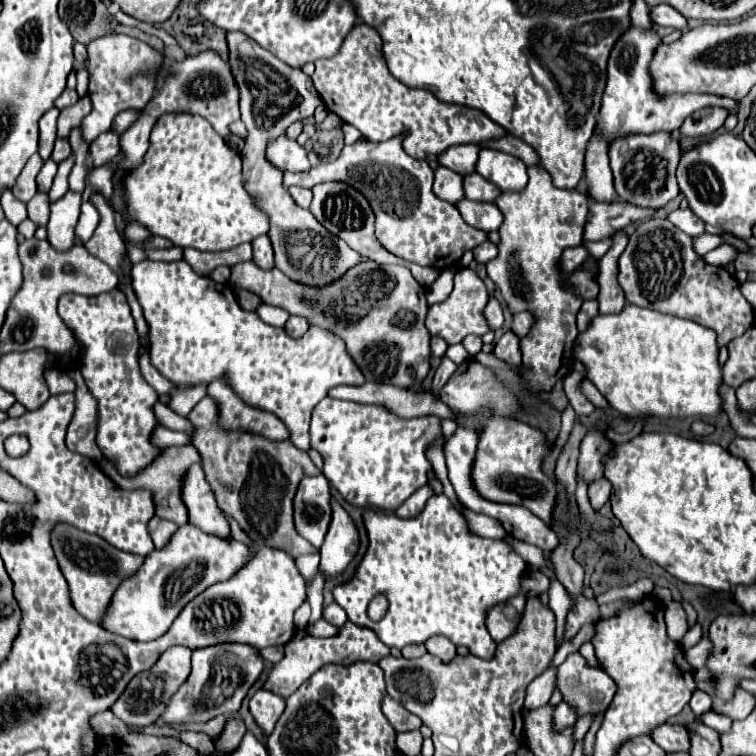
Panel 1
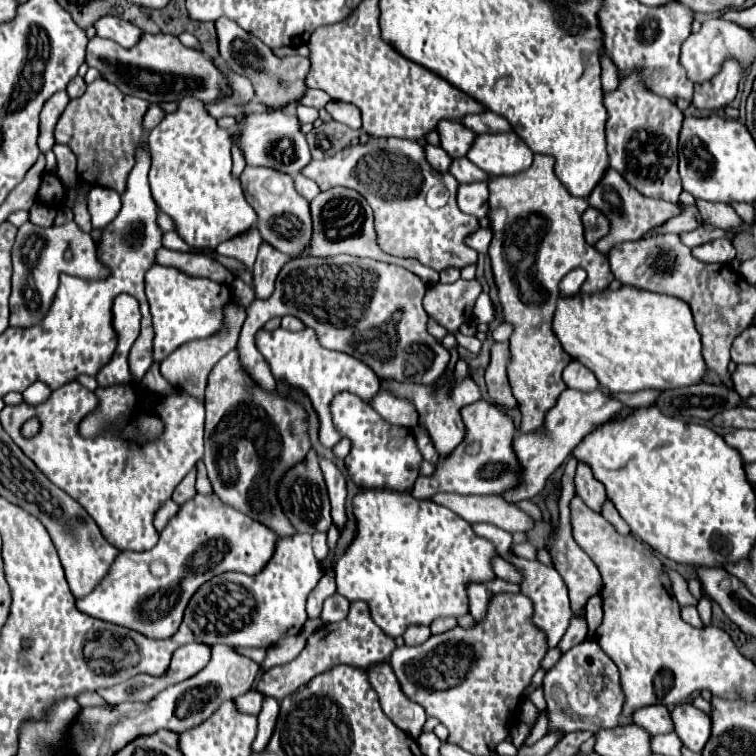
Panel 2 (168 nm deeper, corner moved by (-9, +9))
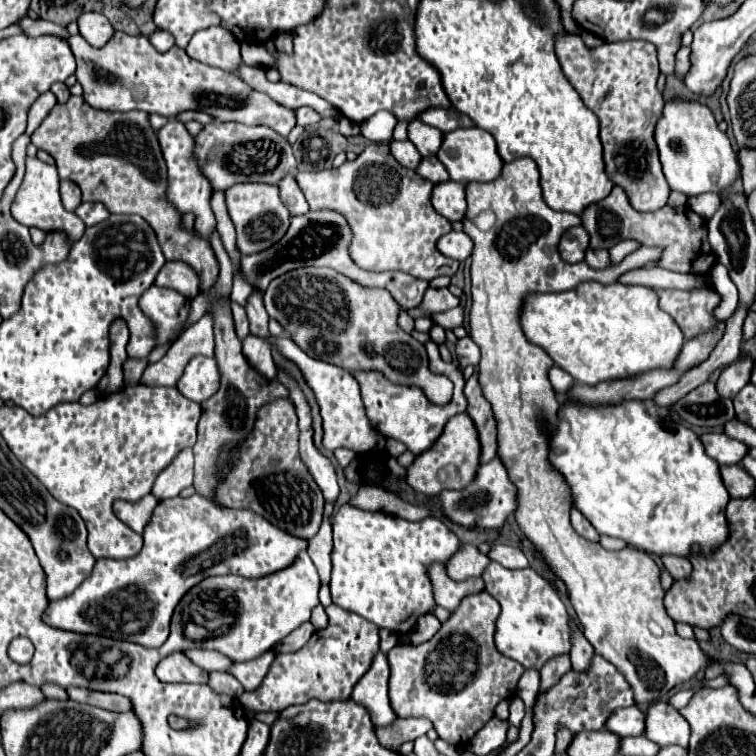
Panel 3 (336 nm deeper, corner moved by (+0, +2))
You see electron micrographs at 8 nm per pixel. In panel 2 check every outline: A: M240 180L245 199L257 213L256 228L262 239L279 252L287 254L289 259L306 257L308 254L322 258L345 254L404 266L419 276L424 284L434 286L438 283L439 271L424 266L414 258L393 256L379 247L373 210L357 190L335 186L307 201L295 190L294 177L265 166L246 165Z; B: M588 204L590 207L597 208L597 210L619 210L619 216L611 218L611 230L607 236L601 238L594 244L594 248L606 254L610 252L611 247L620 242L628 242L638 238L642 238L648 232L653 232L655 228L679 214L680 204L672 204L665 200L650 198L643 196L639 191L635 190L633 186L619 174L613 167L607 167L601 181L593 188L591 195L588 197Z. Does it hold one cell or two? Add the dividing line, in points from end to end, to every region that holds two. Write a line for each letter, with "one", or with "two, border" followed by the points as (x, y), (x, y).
A: two, border (310, 201), (309, 206), (313, 230), (310, 245), (307, 249), (308, 253)
B: one

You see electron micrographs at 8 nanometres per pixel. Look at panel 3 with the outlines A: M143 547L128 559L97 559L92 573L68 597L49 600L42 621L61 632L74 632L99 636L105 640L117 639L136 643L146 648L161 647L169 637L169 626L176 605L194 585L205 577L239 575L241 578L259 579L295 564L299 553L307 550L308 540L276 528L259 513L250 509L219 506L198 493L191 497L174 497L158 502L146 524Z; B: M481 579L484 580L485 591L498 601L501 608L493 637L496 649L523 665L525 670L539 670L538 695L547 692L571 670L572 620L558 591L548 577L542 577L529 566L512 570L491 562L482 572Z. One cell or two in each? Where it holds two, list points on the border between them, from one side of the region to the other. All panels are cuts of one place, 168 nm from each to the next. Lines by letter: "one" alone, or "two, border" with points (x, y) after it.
A: one
B: two, border (568, 656), (559, 655), (549, 660), (539, 670)

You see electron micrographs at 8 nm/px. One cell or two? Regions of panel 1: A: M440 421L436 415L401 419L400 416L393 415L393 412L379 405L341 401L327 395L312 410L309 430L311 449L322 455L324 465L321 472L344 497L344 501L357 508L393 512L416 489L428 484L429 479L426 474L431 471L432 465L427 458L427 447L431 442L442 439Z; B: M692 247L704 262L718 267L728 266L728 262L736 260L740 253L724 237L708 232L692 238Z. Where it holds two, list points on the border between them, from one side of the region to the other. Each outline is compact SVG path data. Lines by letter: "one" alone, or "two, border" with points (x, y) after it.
A: one
B: two, border (728, 244), (720, 244), (700, 255)

